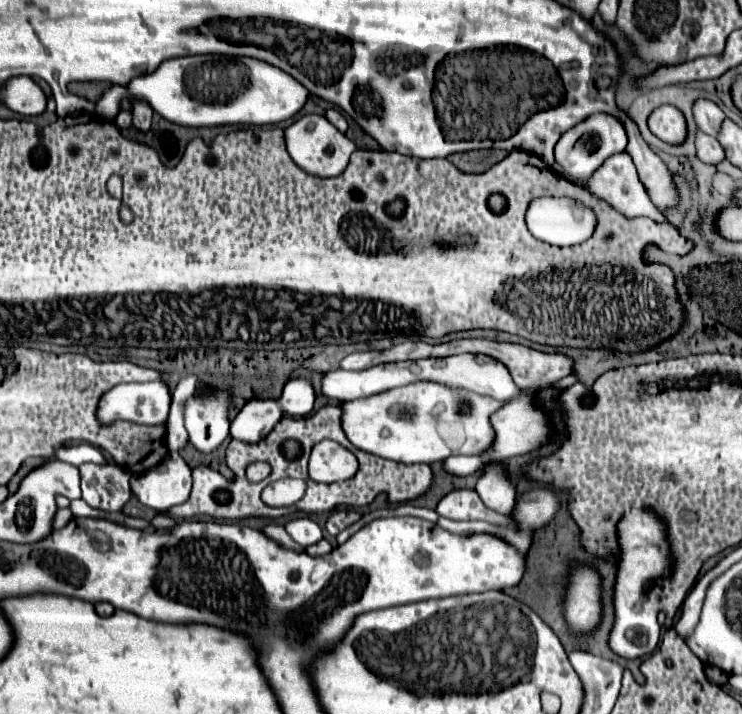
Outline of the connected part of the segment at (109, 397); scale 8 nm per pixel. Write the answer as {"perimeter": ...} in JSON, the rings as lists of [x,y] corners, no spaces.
{"perimeter":[[[164,381],[150,383],[122,383],[112,387],[100,397],[96,417],[100,425],[112,425],[114,421],[130,421],[136,425],[166,425],[170,413],[170,391]]]}

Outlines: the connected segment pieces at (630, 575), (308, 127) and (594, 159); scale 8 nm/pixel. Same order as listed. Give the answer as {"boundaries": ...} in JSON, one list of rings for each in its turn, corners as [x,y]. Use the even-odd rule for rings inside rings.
{"boundaries":[[[[632,509],[628,511],[620,525],[618,525],[618,537],[622,545],[622,555],[618,563],[618,577],[616,577],[616,589],[614,589],[614,607],[616,607],[616,623],[610,633],[610,647],[614,653],[636,659],[650,655],[658,641],[660,641],[660,623],[656,621],[658,609],[660,609],[660,589],[646,589],[650,581],[664,579],[670,569],[670,553],[664,533],[664,523],[646,509]]],[[[304,115],[304,117],[300,117],[290,127],[284,129],[284,139],[286,139],[286,147],[288,147],[288,153],[294,159],[294,163],[302,171],[306,171],[308,175],[324,177],[324,179],[326,177],[338,177],[346,169],[354,149],[358,148],[322,115]]],[[[598,113],[594,117],[584,119],[580,125],[568,129],[560,137],[560,141],[556,145],[556,157],[560,159],[562,165],[568,165],[568,175],[570,177],[584,179],[584,177],[590,177],[608,157],[626,151],[626,143],[628,143],[628,137],[626,137],[626,131],[624,131],[622,123],[612,115]]]]}

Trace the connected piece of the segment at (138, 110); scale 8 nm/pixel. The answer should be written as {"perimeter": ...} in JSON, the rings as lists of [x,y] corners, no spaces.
{"perimeter":[[[134,103],[134,127],[142,133],[146,133],[150,129],[150,119],[152,119],[152,109],[148,109],[148,105],[144,103]]]}

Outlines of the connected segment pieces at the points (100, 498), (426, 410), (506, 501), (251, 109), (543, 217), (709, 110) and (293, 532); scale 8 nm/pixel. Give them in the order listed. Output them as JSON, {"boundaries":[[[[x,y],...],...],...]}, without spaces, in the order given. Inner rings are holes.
{"boundaries":[[[[82,463],[82,499],[102,511],[122,511],[130,501],[130,471],[120,465]]],[[[412,383],[394,391],[384,391],[376,397],[342,403],[342,427],[352,445],[400,463],[436,463],[450,455],[478,455],[494,441],[494,431],[488,417],[500,407],[490,397],[480,397],[460,389],[444,389],[436,383]]],[[[488,465],[484,469],[484,475],[478,479],[476,493],[492,511],[508,515],[514,509],[514,485],[510,483],[508,475],[496,465]]],[[[192,55],[192,57],[176,57],[164,61],[154,73],[142,75],[132,79],[128,85],[112,85],[98,101],[96,101],[96,113],[104,117],[106,121],[114,121],[116,115],[122,109],[122,101],[144,101],[148,103],[154,113],[158,113],[162,119],[182,125],[182,127],[218,127],[218,125],[274,125],[280,121],[286,121],[292,117],[292,93],[296,95],[300,89],[304,89],[296,79],[288,77],[288,73],[250,57],[224,57],[224,55]],[[234,65],[246,67],[246,85],[242,91],[236,91],[236,85],[232,83],[232,75],[228,71],[234,71]]],[[[542,197],[534,199],[526,212],[526,224],[530,233],[540,239],[546,241],[550,245],[576,245],[582,243],[590,237],[590,233],[594,231],[594,211],[586,207],[579,201],[568,198],[551,198]]],[[[698,99],[694,105],[694,119],[696,119],[696,125],[700,131],[704,131],[710,137],[718,137],[726,115],[722,113],[722,109],[714,101]]],[[[300,517],[300,519],[294,519],[286,525],[286,533],[302,547],[310,547],[314,543],[318,543],[322,539],[322,529],[318,527],[316,521],[308,519],[308,517]]]]}

